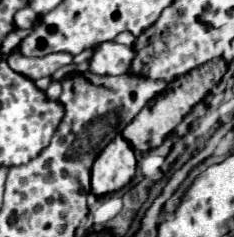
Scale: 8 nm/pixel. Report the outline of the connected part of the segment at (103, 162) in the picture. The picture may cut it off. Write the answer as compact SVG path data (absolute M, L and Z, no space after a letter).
M117 135L95 159L91 169L91 193L101 197L123 189L135 175L135 153L131 145Z

